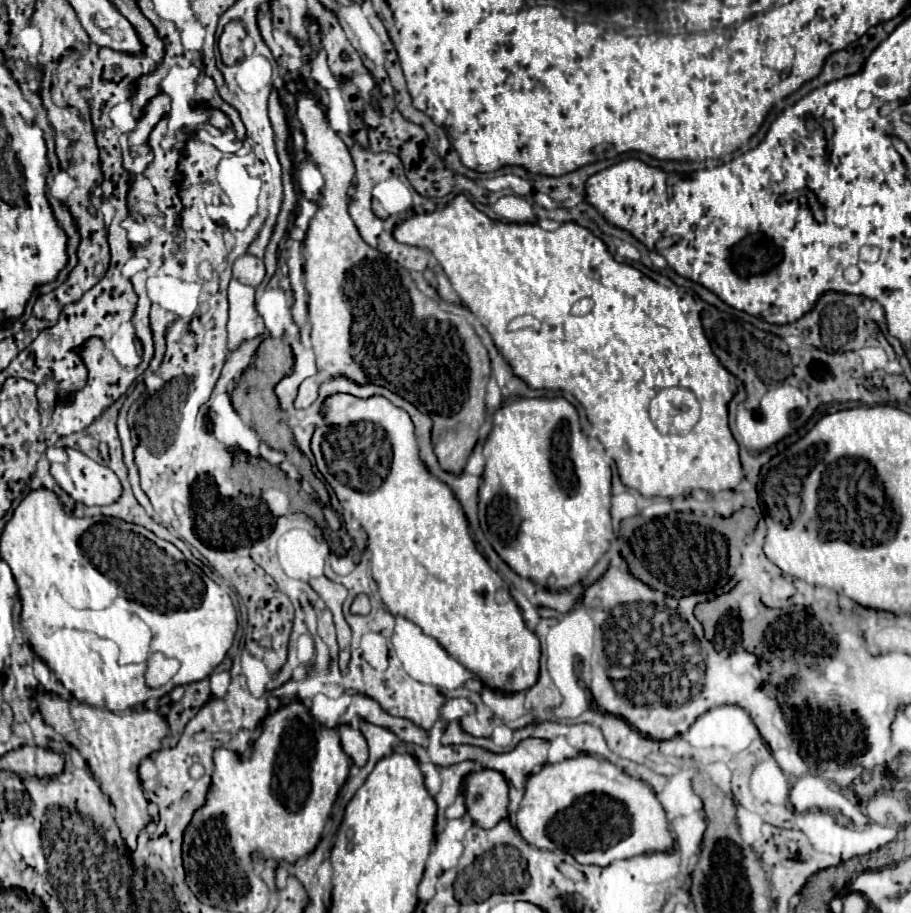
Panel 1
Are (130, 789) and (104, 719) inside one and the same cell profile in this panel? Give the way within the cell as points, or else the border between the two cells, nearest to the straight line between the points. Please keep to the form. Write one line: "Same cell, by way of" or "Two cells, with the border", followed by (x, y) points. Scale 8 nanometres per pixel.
Same cell, by way of (109, 755)

